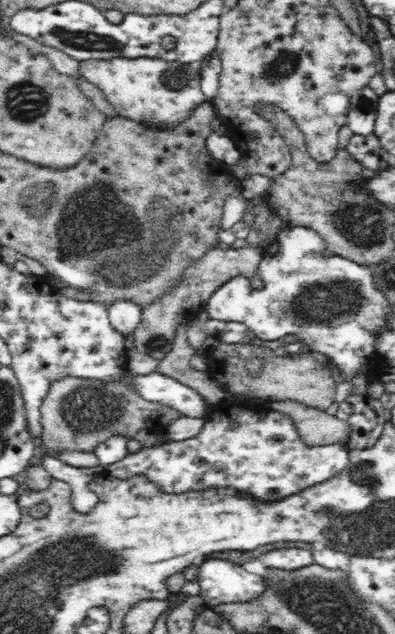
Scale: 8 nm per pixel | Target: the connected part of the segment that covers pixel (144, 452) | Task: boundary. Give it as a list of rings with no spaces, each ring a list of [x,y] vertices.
[[[231,399],[214,405],[204,415],[204,425],[195,437],[182,441],[167,441],[129,454],[119,463],[104,470],[118,479],[130,479],[134,475],[143,475],[166,493],[186,493],[202,489],[234,489],[249,494],[260,501],[278,501],[288,495],[299,493],[306,487],[325,482],[349,466],[349,452],[340,444],[323,444],[310,447],[298,433],[293,419],[285,413]]]

